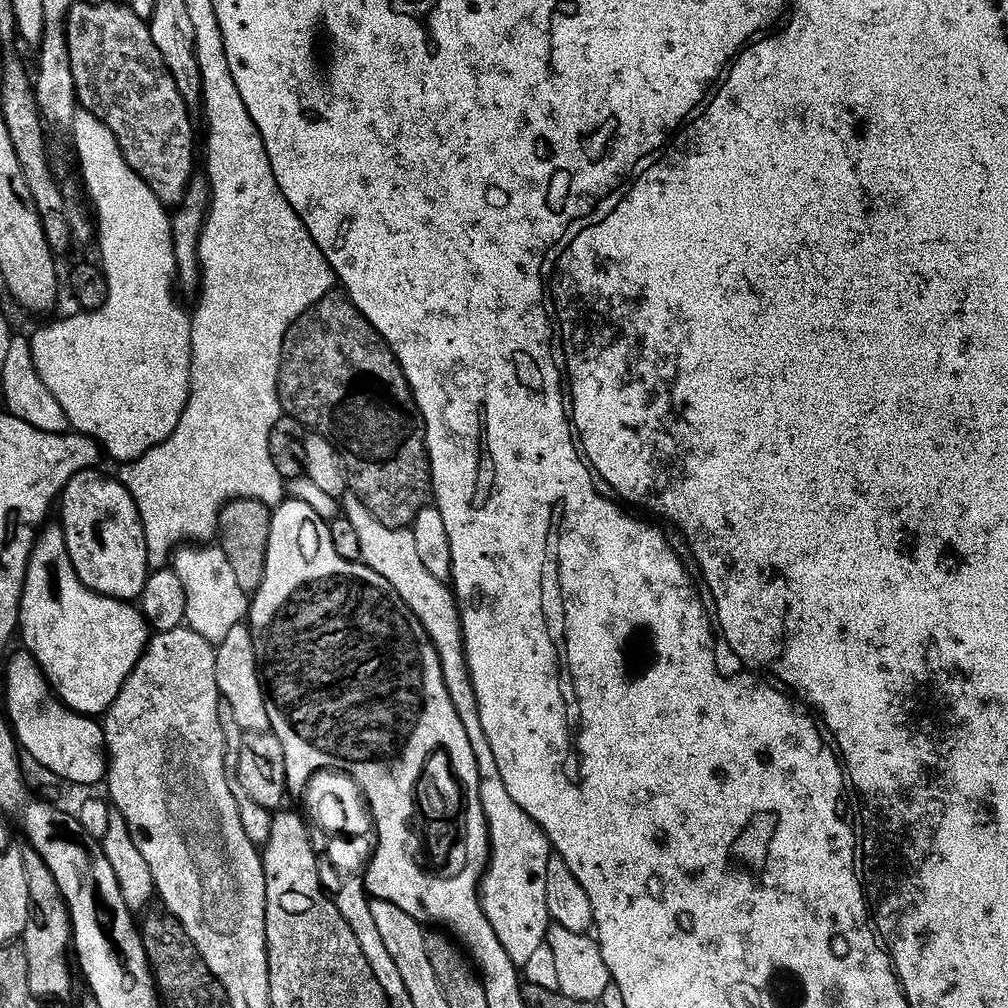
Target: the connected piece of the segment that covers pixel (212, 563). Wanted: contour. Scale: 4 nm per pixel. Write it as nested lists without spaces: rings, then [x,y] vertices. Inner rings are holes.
[[[183,545],[173,553],[172,567],[186,594],[184,615],[187,627],[217,644],[226,636],[231,626],[247,617],[249,597],[238,587],[233,569],[219,545]]]

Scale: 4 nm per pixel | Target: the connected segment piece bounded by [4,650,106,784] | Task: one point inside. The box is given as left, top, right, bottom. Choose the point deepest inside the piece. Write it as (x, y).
(65, 742)

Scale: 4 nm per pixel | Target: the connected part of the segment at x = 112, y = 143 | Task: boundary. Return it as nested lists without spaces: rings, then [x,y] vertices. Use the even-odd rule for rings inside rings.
[[[77,110],[73,114],[70,125],[72,132],[72,144],[76,147],[76,156],[80,159],[80,176],[84,179],[84,188],[88,191],[88,196],[92,199],[92,204],[96,207],[96,220],[94,216],[94,232],[100,235],[100,257],[98,263],[106,278],[106,302],[102,302],[98,307],[88,310],[76,310],[73,316],[68,316],[65,320],[60,320],[56,325],[48,324],[45,328],[40,328],[36,333],[31,333],[29,339],[30,354],[33,356],[33,365],[36,367],[38,376],[46,384],[54,398],[58,400],[62,410],[65,411],[69,425],[75,431],[84,436],[90,436],[96,440],[105,453],[108,452],[116,459],[116,462],[131,462],[137,460],[146,450],[150,450],[155,444],[161,444],[164,439],[178,426],[178,418],[188,401],[188,371],[190,370],[190,326],[192,325],[189,313],[184,312],[182,305],[176,301],[176,296],[172,293],[172,284],[177,283],[176,279],[176,259],[174,258],[174,242],[172,241],[172,221],[170,212],[165,205],[161,204],[160,199],[146,186],[146,182],[140,175],[132,169],[126,162],[124,151],[118,146],[114,134],[104,123],[94,114]]]

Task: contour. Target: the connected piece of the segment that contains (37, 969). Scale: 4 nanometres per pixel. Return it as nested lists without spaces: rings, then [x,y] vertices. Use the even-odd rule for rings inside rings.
[[[25,847],[22,851],[22,862],[24,863],[24,869],[26,870],[26,886],[28,887],[28,903],[30,905],[28,909],[28,921],[24,927],[24,935],[22,937],[22,947],[26,954],[26,966],[28,967],[28,981],[30,982],[30,990],[35,996],[41,998],[57,998],[56,996],[68,996],[72,992],[72,972],[74,976],[74,968],[68,965],[68,956],[70,960],[70,941],[72,939],[72,920],[68,917],[68,908],[64,905],[64,895],[58,890],[58,886],[54,882],[54,874],[46,866],[46,862],[42,862],[42,858],[37,855],[37,852],[33,848]]]

